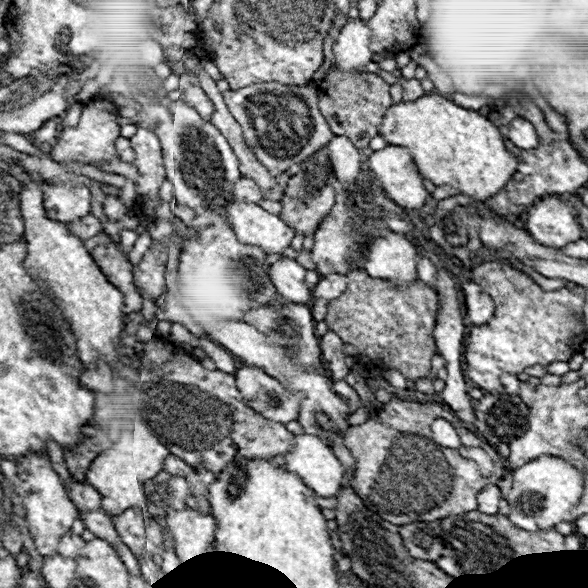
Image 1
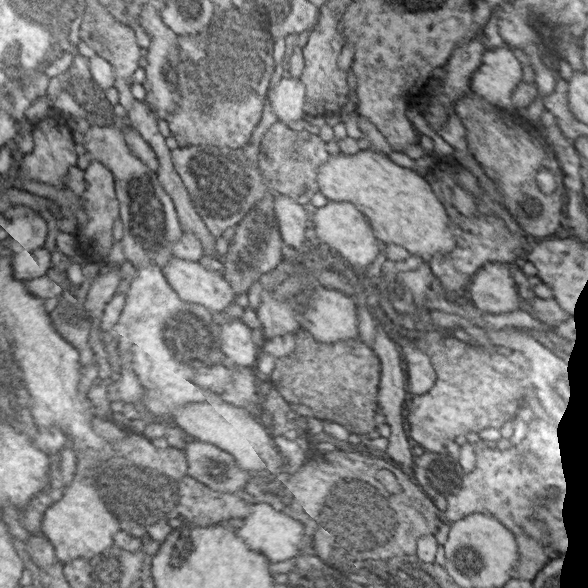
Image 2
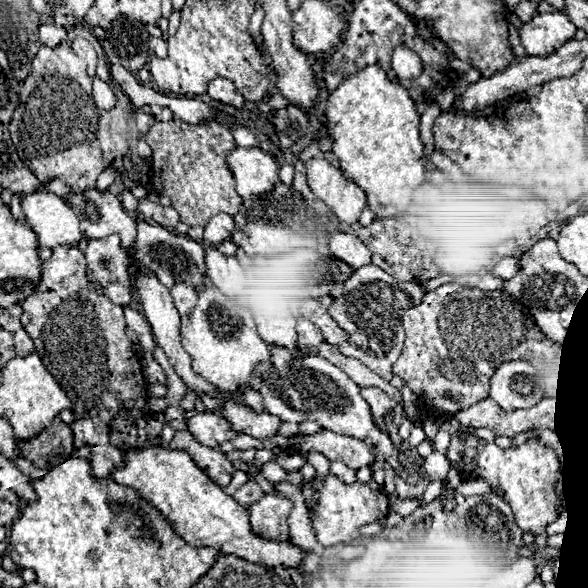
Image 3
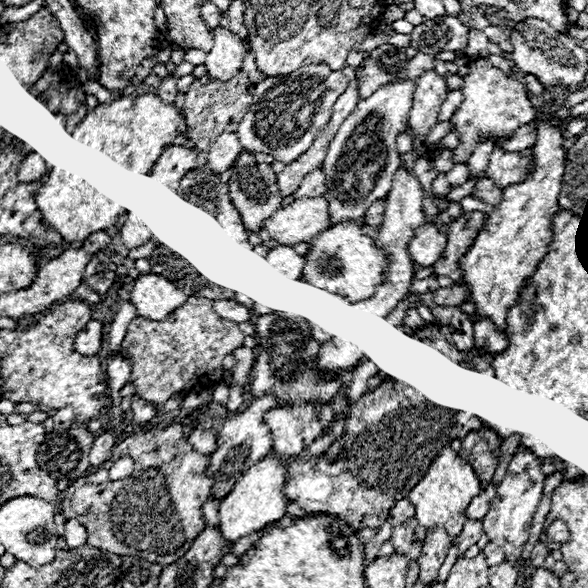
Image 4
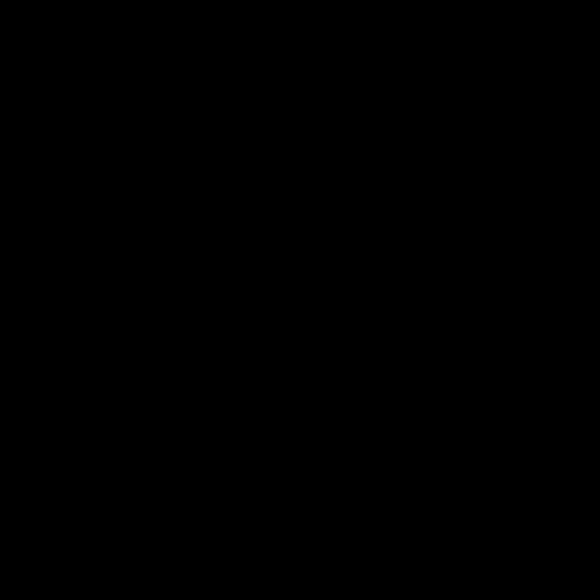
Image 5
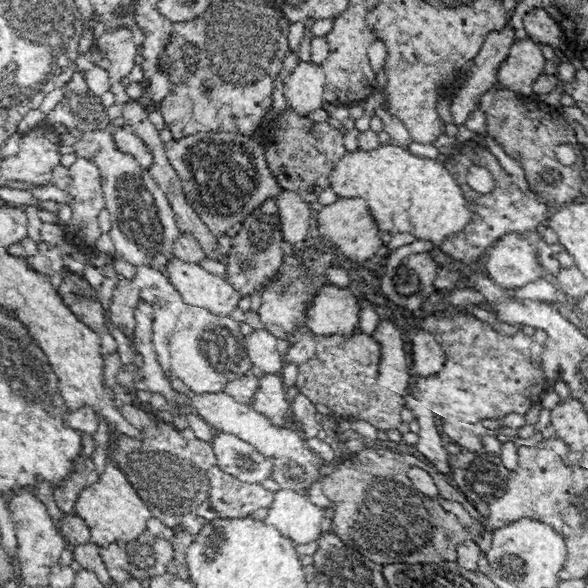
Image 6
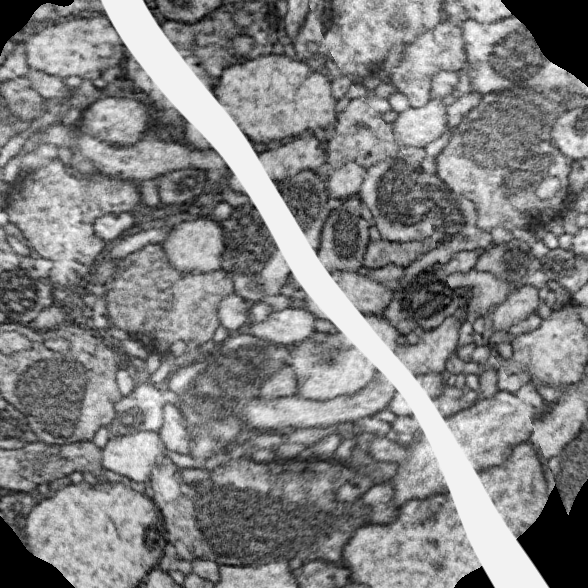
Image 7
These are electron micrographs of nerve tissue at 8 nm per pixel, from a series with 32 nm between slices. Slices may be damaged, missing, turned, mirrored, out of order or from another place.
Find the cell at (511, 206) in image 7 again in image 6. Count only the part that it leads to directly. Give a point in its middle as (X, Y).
(222, 64)

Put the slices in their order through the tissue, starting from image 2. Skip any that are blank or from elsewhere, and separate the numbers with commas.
2, 6, 1, 3, 4, 7

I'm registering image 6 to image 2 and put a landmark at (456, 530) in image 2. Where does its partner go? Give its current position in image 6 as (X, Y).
(500, 537)

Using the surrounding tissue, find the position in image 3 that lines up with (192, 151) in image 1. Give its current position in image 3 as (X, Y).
(327, 402)

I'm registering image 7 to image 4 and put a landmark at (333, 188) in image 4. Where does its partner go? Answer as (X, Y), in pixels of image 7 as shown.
(404, 291)

